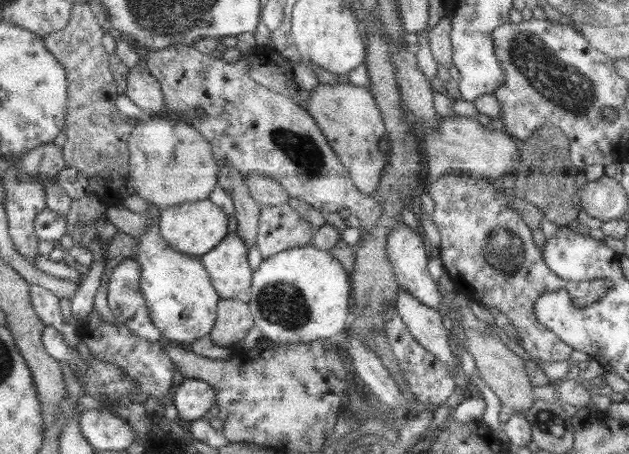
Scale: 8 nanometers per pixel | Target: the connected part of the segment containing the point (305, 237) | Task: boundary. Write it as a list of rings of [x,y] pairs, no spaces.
[[[289,204],[262,206],[256,247],[262,252],[264,258],[269,258],[287,249],[311,244],[314,240],[315,229],[307,219],[299,215],[299,212]]]

